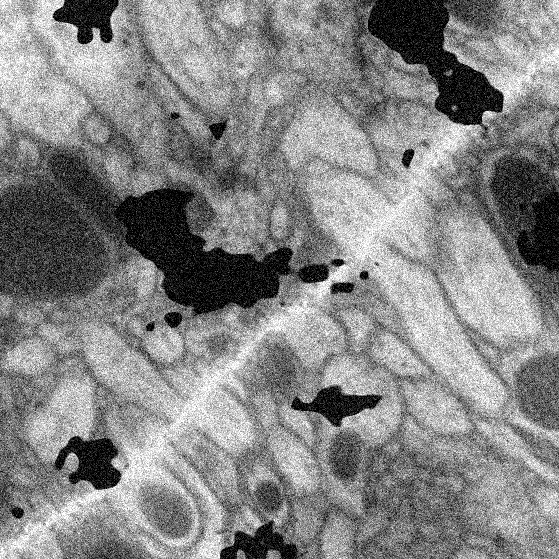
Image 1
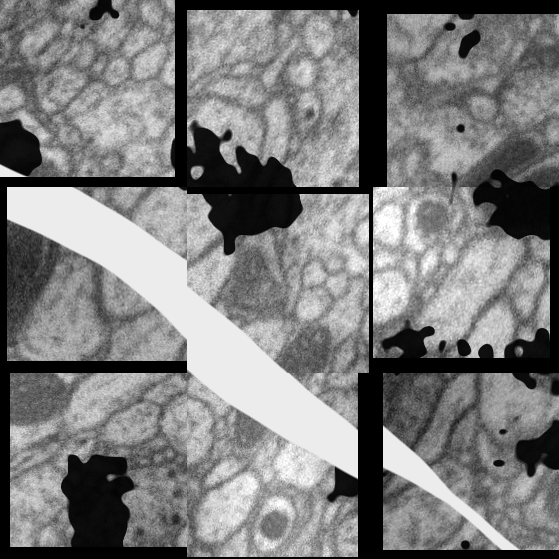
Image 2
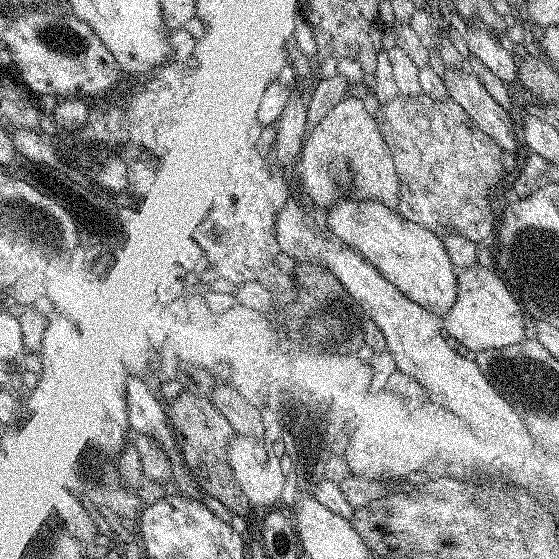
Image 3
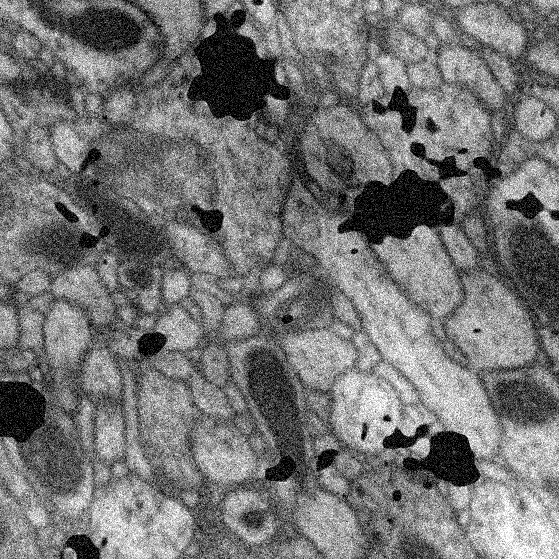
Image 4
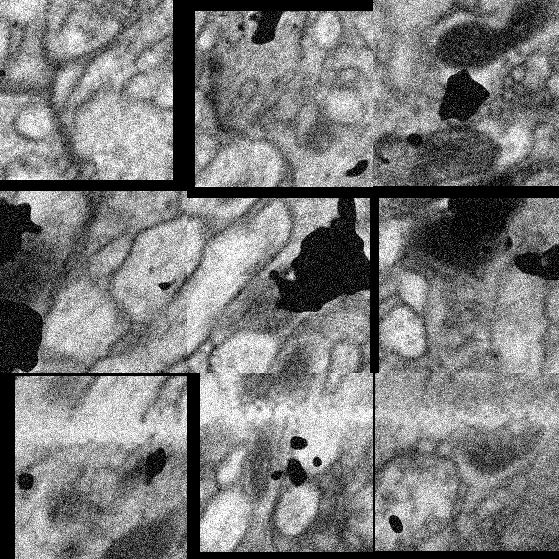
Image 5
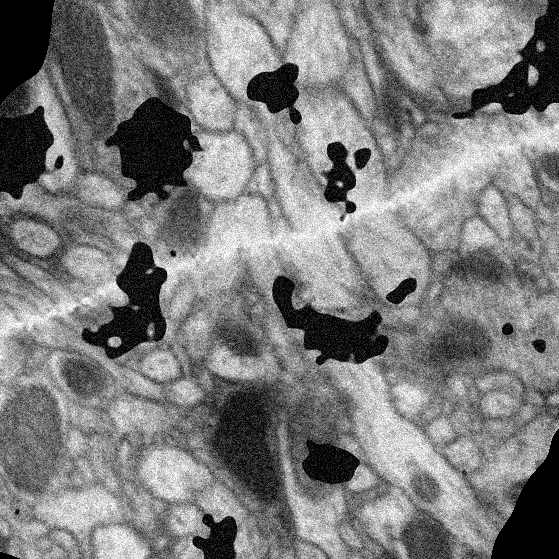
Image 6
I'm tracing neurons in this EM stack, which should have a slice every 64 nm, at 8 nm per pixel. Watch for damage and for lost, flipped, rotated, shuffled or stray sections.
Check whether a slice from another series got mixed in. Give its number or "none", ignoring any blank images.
none

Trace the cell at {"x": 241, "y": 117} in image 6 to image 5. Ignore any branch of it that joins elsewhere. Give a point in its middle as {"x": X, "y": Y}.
{"x": 170, "y": 391}

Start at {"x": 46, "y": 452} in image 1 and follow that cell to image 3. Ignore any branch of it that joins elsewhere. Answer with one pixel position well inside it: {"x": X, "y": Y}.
{"x": 104, "y": 423}

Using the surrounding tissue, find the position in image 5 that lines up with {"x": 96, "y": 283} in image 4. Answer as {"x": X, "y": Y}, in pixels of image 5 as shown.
{"x": 497, "y": 303}

